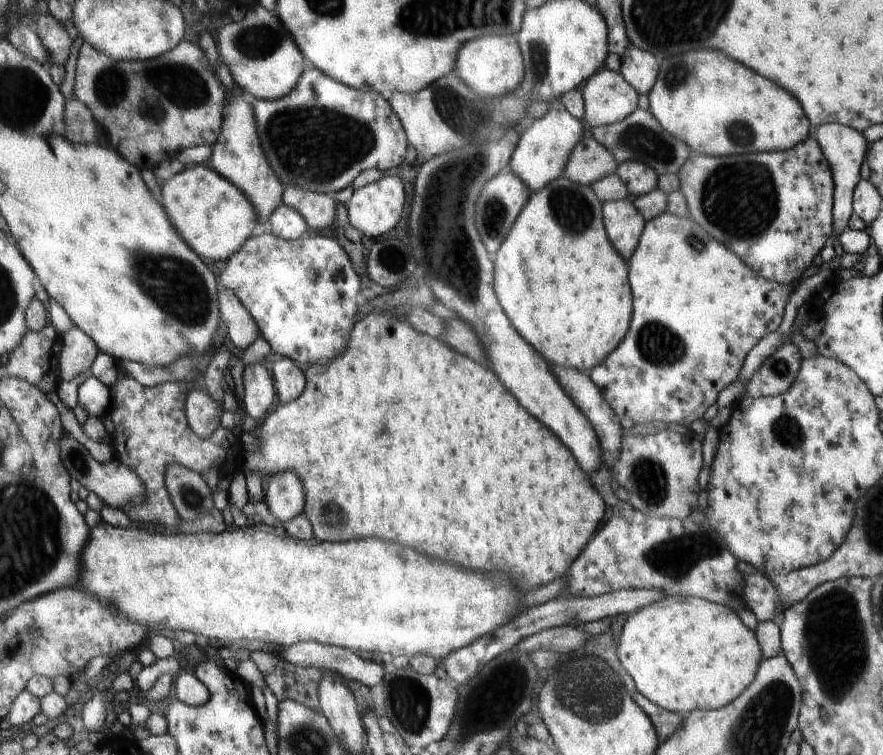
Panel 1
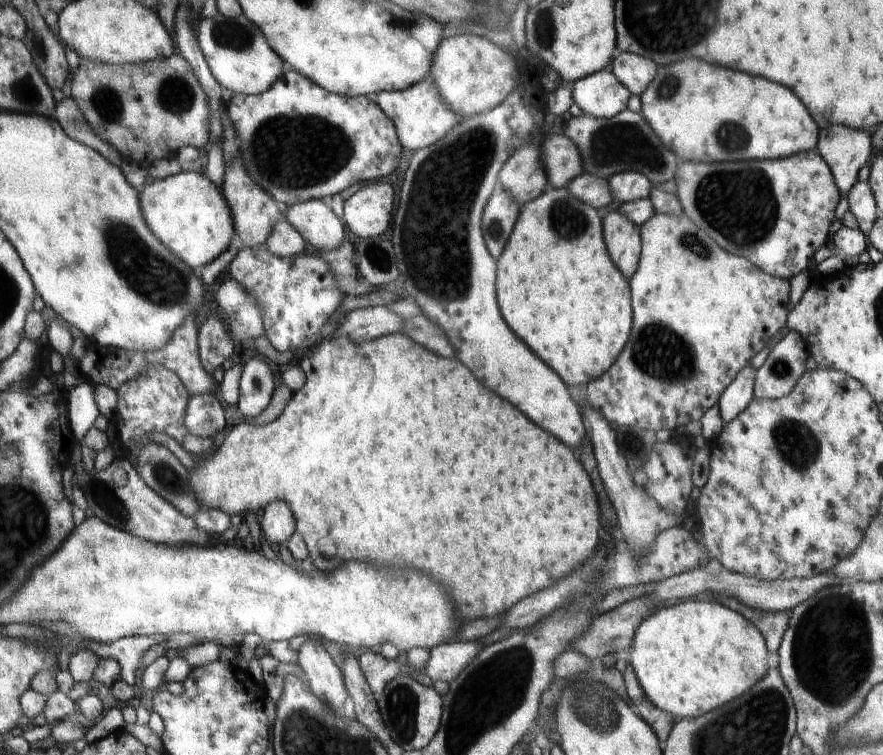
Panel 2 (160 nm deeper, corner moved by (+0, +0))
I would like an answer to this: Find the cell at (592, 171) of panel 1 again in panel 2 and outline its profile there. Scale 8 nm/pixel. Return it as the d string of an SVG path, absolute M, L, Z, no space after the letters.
M546 134L542 146L548 187L566 188L574 178L586 172L580 150L566 135Z

